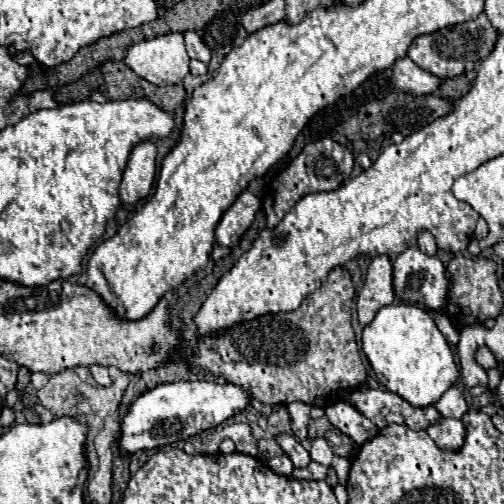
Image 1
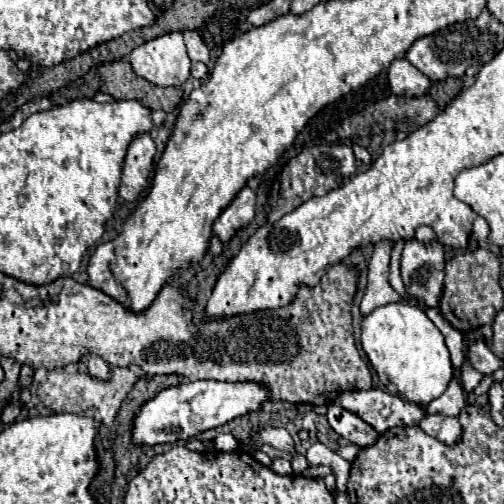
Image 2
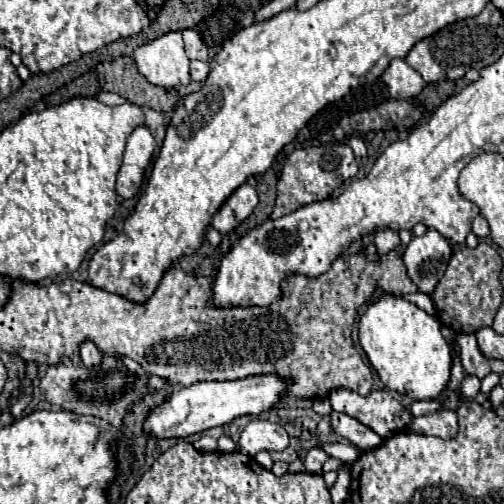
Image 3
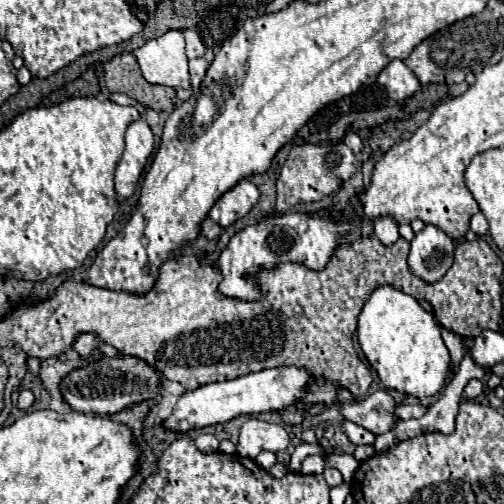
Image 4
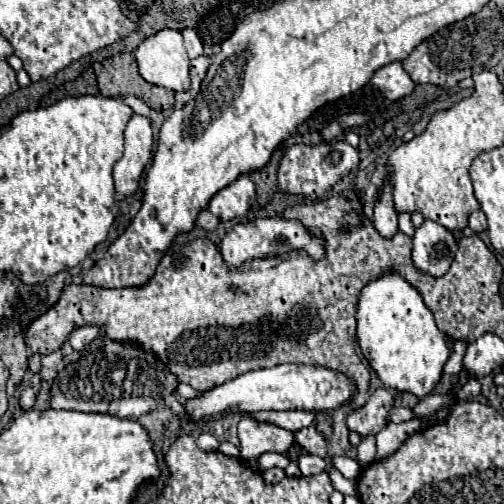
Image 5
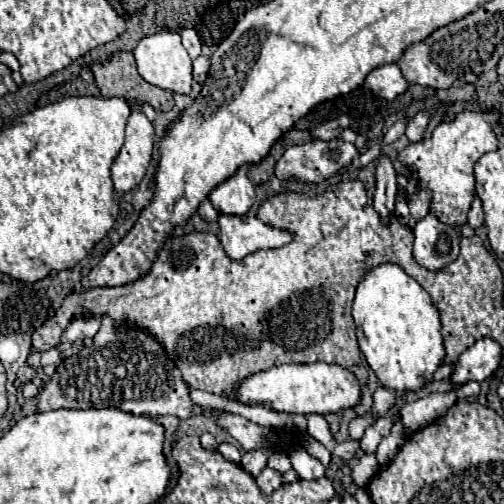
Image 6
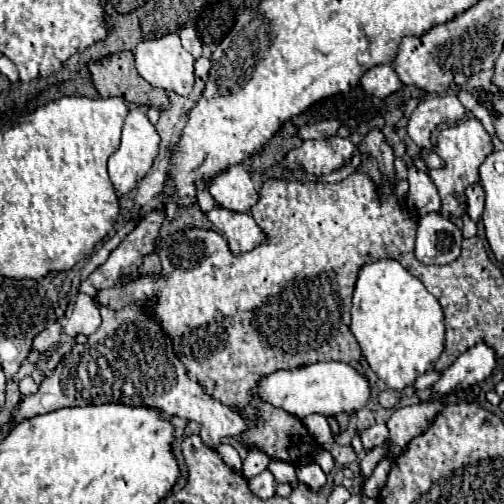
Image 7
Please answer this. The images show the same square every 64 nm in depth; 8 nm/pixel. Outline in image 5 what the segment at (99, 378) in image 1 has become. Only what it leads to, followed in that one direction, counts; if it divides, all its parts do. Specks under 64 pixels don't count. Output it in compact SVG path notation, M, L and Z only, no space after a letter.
M78 326L72 330L68 342L74 350L84 350L98 336L98 326Z

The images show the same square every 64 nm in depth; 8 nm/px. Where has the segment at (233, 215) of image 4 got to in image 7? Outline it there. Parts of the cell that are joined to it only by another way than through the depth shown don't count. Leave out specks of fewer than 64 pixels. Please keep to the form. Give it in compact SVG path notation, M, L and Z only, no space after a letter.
M232 164L208 182L208 190L218 204L234 212L248 212L258 202L258 192L246 168Z

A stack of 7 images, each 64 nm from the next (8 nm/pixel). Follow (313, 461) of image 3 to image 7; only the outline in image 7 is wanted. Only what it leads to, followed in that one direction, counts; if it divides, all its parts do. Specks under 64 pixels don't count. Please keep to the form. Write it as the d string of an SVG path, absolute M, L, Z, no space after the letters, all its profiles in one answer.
M316 462L308 464L308 468L296 468L296 474L298 480L310 488L310 492L320 492L326 486L326 474Z

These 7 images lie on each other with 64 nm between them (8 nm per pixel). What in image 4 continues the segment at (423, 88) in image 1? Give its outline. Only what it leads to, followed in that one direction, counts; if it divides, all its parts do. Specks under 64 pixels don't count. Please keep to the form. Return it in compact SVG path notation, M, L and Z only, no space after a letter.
M392 60L380 74L378 74L378 84L386 88L388 96L394 102L402 102L406 98L410 98L418 88L420 82L416 80L416 76L406 68L406 64L402 60Z

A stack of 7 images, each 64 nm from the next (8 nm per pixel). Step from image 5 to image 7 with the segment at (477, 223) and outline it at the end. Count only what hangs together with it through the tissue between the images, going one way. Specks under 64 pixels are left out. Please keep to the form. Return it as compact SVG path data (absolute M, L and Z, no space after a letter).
M472 184L472 186L466 188L468 214L470 214L470 218L472 218L474 222L478 222L480 216L482 216L482 210L484 210L484 198L486 198L486 194L484 194L484 190L482 190L480 184Z

